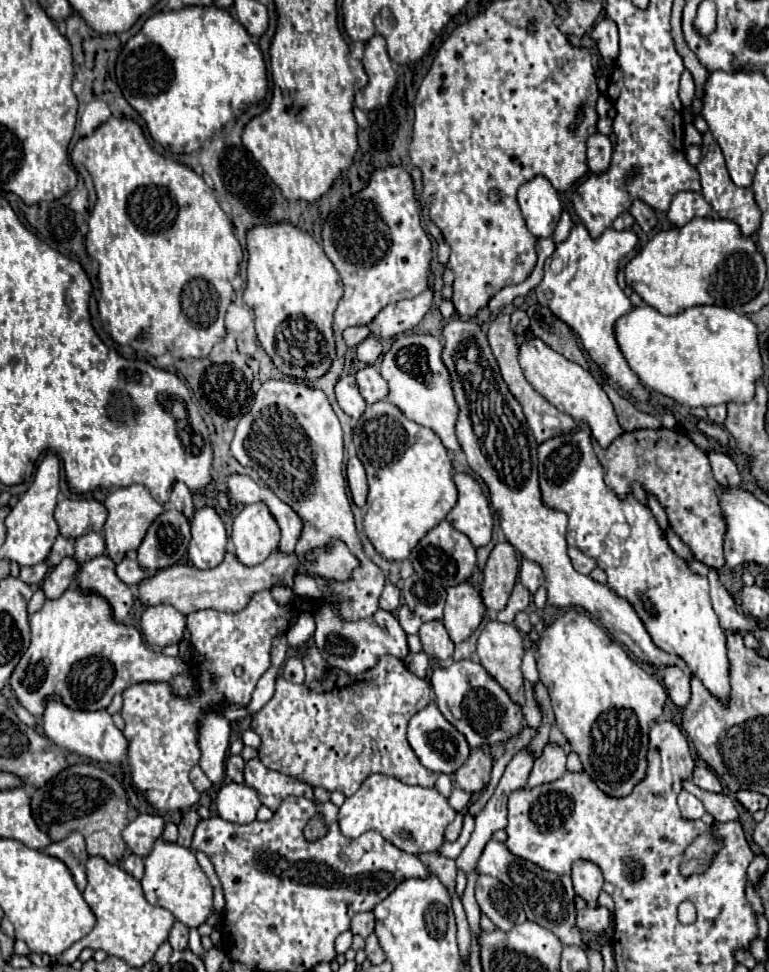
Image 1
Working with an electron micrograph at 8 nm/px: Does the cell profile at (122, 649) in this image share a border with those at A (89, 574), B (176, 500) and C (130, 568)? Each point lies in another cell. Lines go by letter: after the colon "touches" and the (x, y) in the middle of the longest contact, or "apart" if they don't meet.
A: touches (103, 599)
B: apart
C: apart

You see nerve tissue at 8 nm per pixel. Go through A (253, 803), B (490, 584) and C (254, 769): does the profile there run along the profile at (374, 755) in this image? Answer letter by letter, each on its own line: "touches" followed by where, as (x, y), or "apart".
A: apart
B: apart
C: touches (284, 773)

